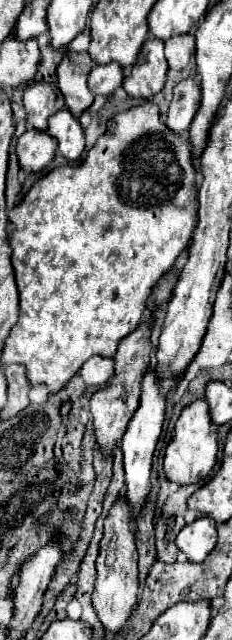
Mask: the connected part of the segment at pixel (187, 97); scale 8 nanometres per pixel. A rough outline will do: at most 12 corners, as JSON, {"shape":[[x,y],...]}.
{"shape":[[194,78],[174,88],[166,126],[176,134],[190,128],[202,100]]}

